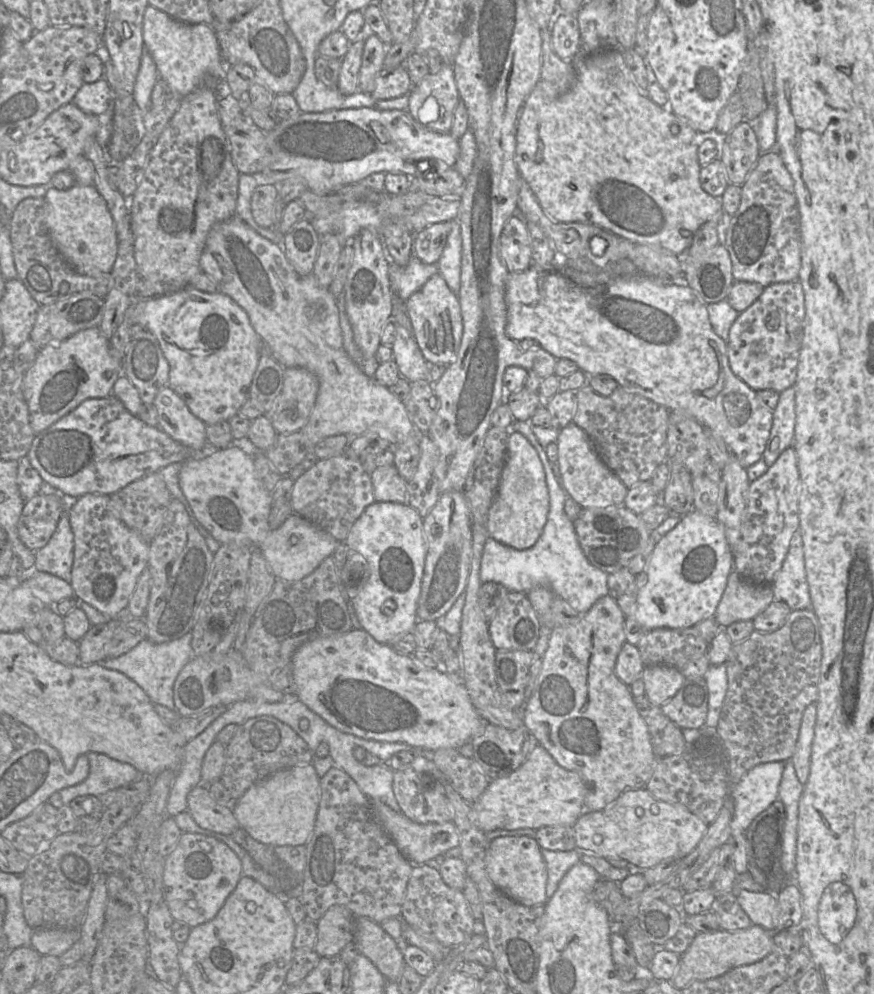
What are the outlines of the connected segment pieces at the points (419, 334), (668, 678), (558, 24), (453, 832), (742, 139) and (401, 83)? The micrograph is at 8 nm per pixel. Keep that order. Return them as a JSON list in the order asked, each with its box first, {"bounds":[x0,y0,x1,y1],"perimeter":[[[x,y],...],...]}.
[{"bounds":[405,273,463,365],"perimeter":[[[440,273],[431,276],[405,304],[415,340],[425,360],[430,365],[455,362],[463,335],[463,319],[458,296],[450,290]]]},{"bounds":[641,666,685,706],"perimeter":[[[646,666],[641,678],[646,697],[657,706],[671,699],[685,680],[682,672],[672,666]]]},{"bounds":[551,14,581,60],"perimeter":[[[560,14],[551,26],[551,42],[555,54],[562,60],[572,60],[581,42],[577,15]]]},{"bounds":[372,800,460,865],"perimeter":[[[372,800],[372,807],[376,820],[392,838],[401,853],[414,865],[425,864],[459,846],[460,836],[452,821],[421,824],[412,821],[402,812],[394,811],[378,800]]]},{"bounds":[717,119,760,185],"perimeter":[[[744,119],[729,134],[717,158],[725,166],[730,184],[742,185],[754,168],[760,150],[751,122]]]},{"bounds":[371,66,412,100],"perimeter":[[[404,66],[382,69],[375,78],[371,96],[376,100],[389,100],[408,95],[412,89],[410,77]]]}]

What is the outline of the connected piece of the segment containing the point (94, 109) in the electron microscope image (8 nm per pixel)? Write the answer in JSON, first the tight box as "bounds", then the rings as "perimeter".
{"bounds":[74,78,115,115],"perimeter":[[[105,78],[94,83],[84,83],[75,94],[74,103],[86,114],[101,115],[107,109],[114,109],[115,94]]]}

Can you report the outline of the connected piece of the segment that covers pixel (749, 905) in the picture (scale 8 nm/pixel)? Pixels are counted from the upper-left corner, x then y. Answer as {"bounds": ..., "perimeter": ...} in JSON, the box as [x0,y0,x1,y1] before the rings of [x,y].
{"bounds":[733,890,776,932],"perimeter":[[[739,890],[733,893],[753,925],[761,926],[769,932],[775,930],[776,895],[770,891]]]}

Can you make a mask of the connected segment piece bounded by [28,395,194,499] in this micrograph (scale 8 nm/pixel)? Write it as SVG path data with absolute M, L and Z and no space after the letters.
M113 395L84 400L75 409L37 434L28 452L31 465L47 483L45 485L69 499L76 499L86 493L111 495L137 479L193 456L193 450L170 438L159 427L149 426L138 416L132 415Z

